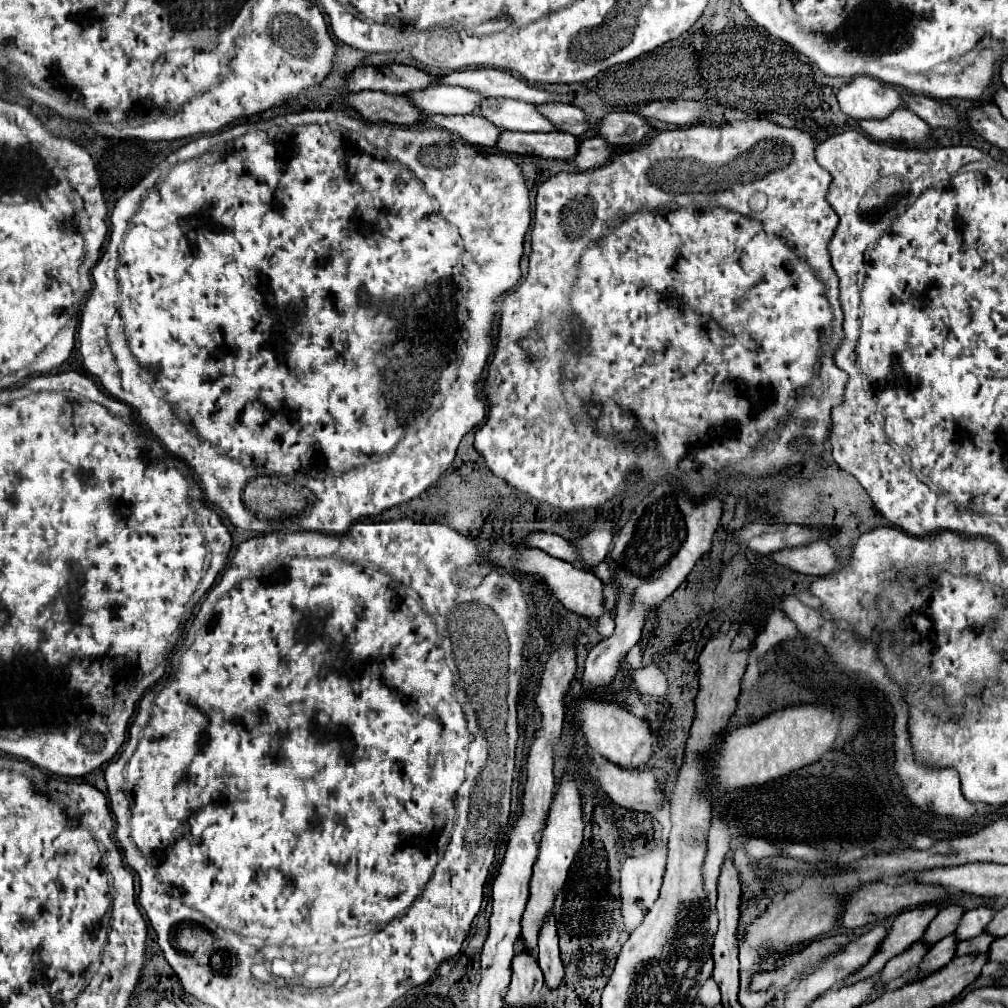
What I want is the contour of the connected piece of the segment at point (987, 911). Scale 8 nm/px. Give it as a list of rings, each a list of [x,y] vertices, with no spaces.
[[[977,907],[977,909],[971,909],[967,911],[963,917],[961,917],[961,923],[959,927],[955,929],[955,939],[957,941],[965,941],[965,939],[973,939],[977,935],[983,933],[985,925],[991,921],[993,917],[993,909],[991,907]]]

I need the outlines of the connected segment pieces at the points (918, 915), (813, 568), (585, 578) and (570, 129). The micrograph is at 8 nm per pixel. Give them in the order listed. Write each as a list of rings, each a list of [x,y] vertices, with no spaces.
[[[925,905],[925,907],[901,911],[893,919],[893,925],[889,927],[889,931],[887,931],[885,939],[881,941],[881,947],[877,949],[873,959],[869,959],[869,963],[865,963],[859,971],[849,975],[845,985],[853,985],[853,983],[873,977],[875,973],[879,973],[885,967],[885,963],[891,957],[899,955],[901,951],[911,947],[915,941],[919,941],[921,939],[919,935],[923,935],[925,925],[931,923],[931,919],[937,915],[937,911],[939,911],[937,905]]]
[[[813,541],[809,545],[803,547],[789,547],[789,549],[781,549],[781,551],[773,551],[769,553],[769,559],[775,561],[777,565],[789,567],[797,573],[803,575],[827,575],[829,571],[833,571],[837,567],[837,555],[835,549],[825,543],[825,541]]]
[[[497,543],[491,553],[489,553],[489,561],[493,565],[503,565],[503,567],[515,567],[519,571],[527,571],[527,573],[533,573],[533,575],[539,575],[551,589],[551,593],[573,613],[579,613],[579,615],[585,615],[585,617],[591,617],[591,619],[597,619],[605,607],[603,607],[603,583],[591,573],[591,571],[585,571],[585,569],[579,569],[563,559],[557,559],[557,557],[551,557],[547,555],[545,551],[541,549],[525,549],[523,553],[513,549],[511,545],[507,543]]]
[[[541,103],[541,105],[535,105],[535,107],[537,107],[537,111],[543,117],[547,117],[557,127],[557,131],[571,133],[571,135],[579,137],[585,131],[593,129],[585,121],[583,111],[579,107],[575,107],[575,105],[567,105],[567,103]]]

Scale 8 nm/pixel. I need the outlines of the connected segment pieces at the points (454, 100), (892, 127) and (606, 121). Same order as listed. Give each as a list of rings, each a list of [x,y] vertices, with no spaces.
[[[431,85],[423,91],[409,91],[405,93],[415,109],[429,113],[443,113],[443,115],[463,115],[475,113],[479,103],[483,101],[481,95],[469,91],[465,87],[451,87],[451,85]]]
[[[901,107],[885,119],[861,119],[861,129],[877,141],[905,141],[909,145],[921,143],[929,137],[931,127],[913,111]]]
[[[619,111],[619,113],[609,113],[599,121],[597,133],[609,145],[621,147],[621,145],[633,145],[643,141],[645,135],[649,133],[649,125],[637,113]]]

